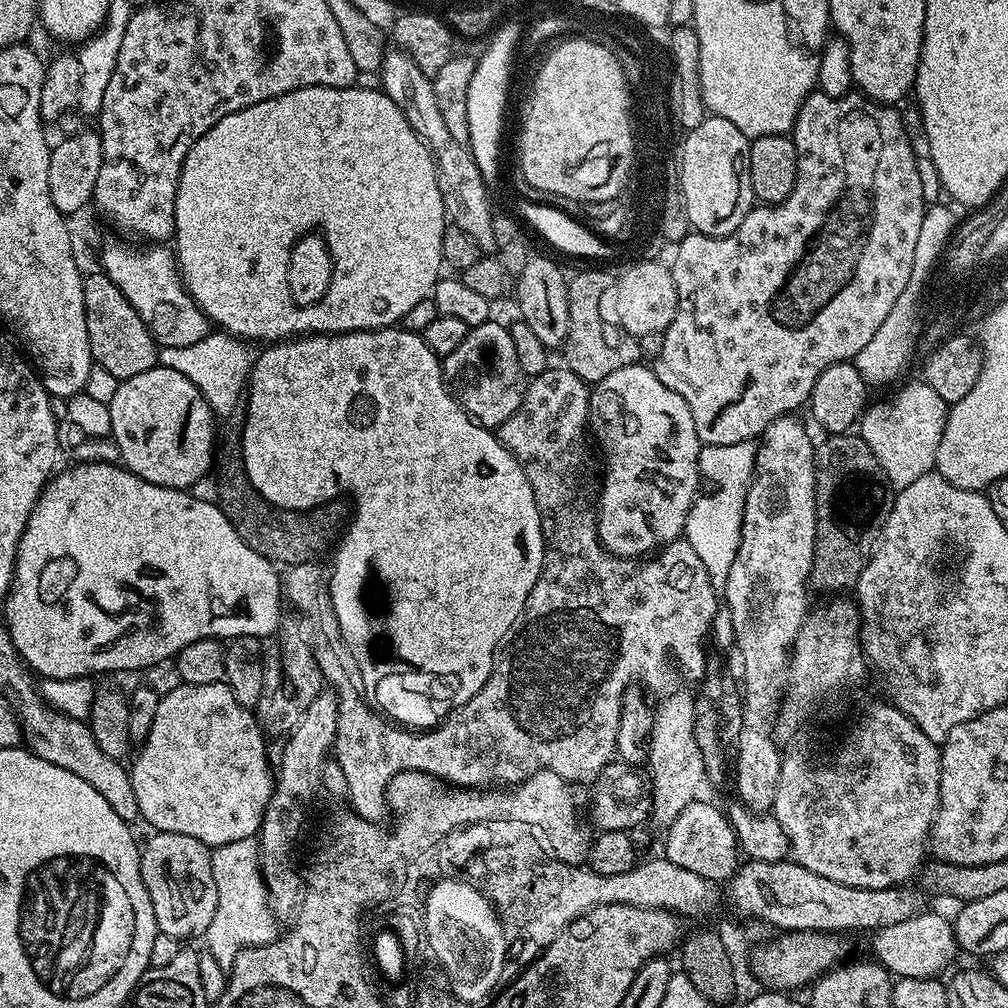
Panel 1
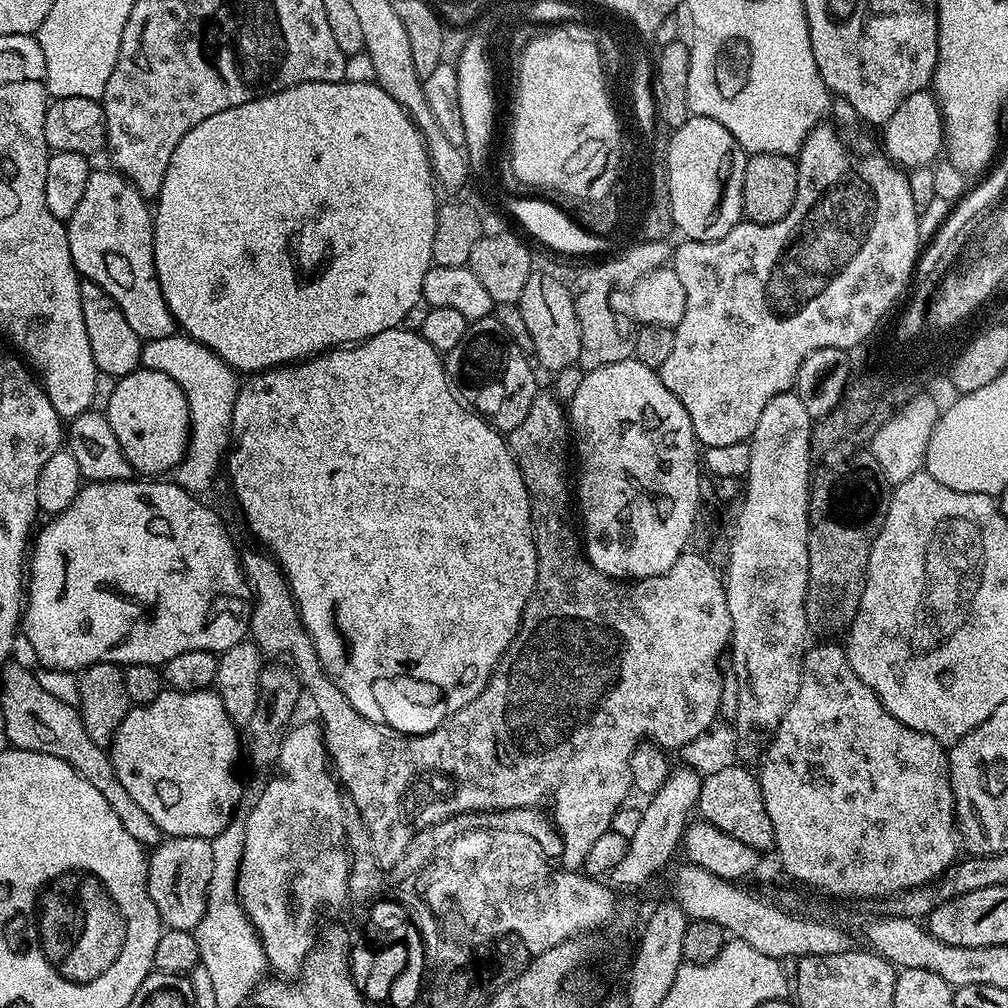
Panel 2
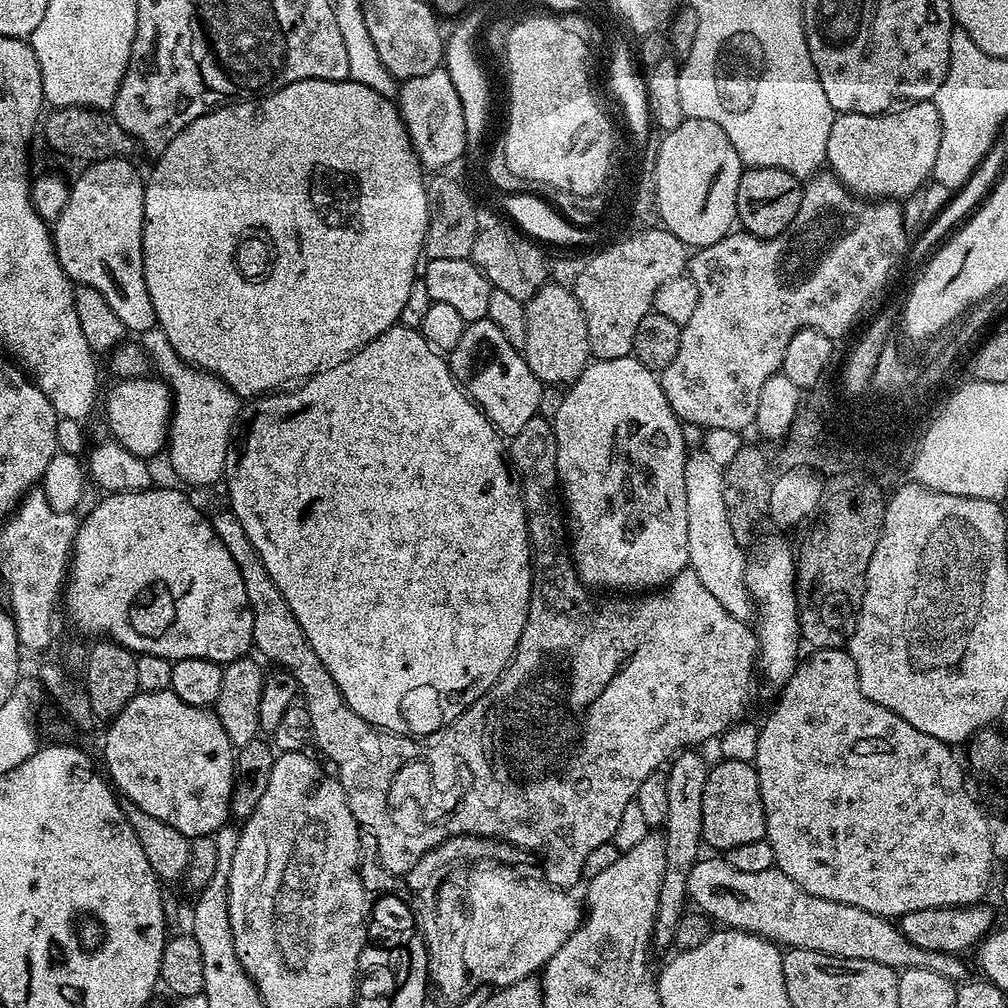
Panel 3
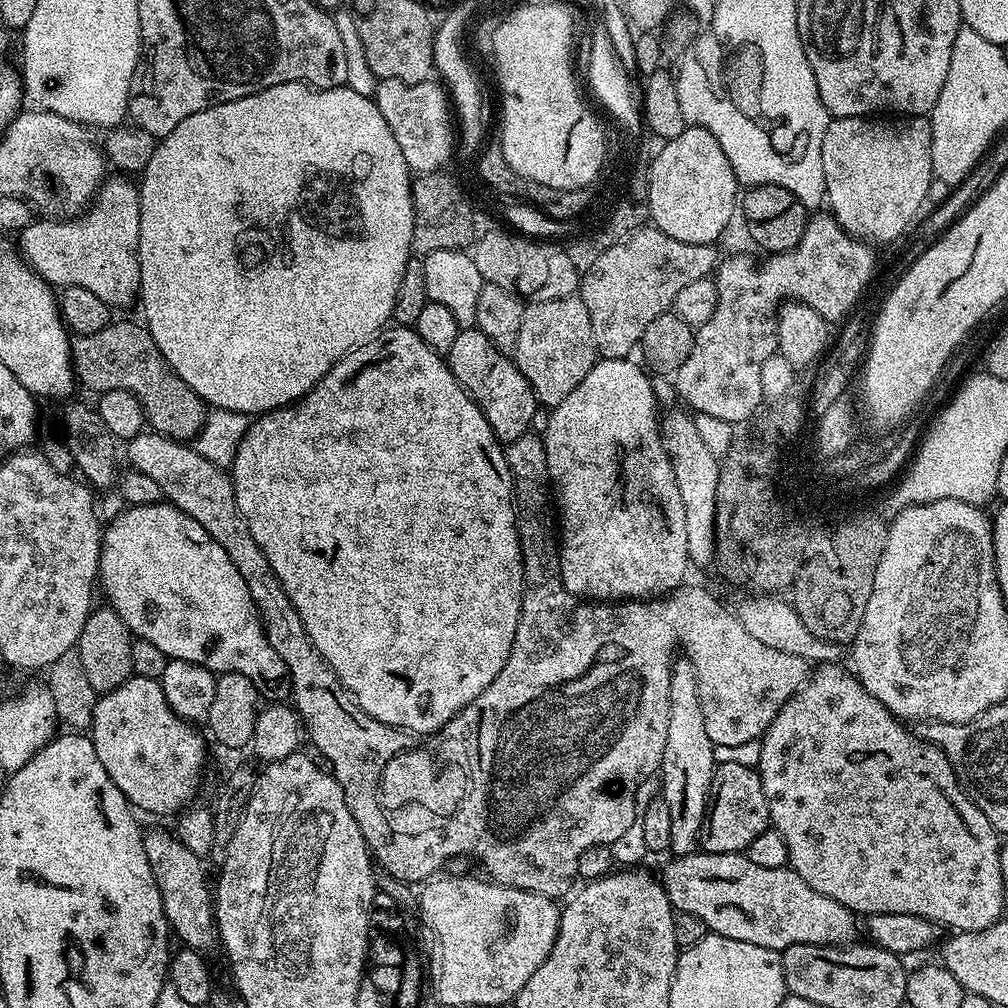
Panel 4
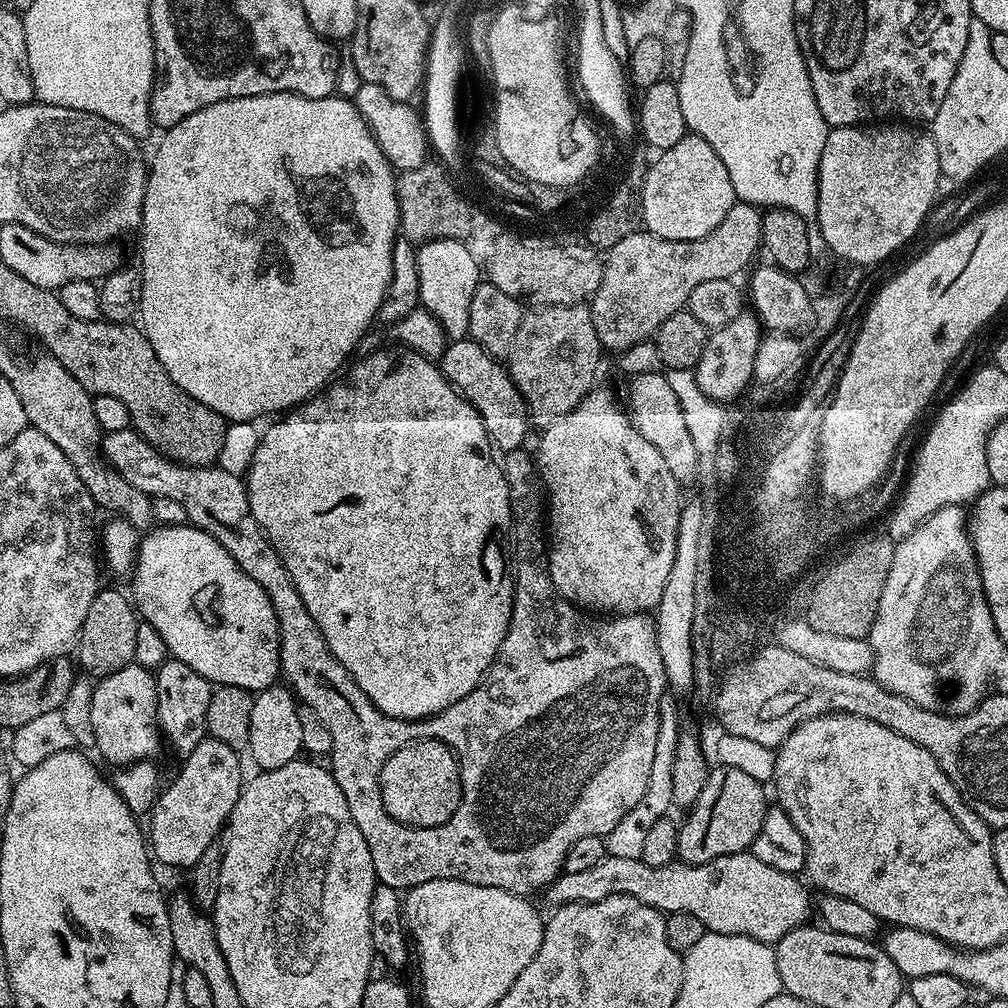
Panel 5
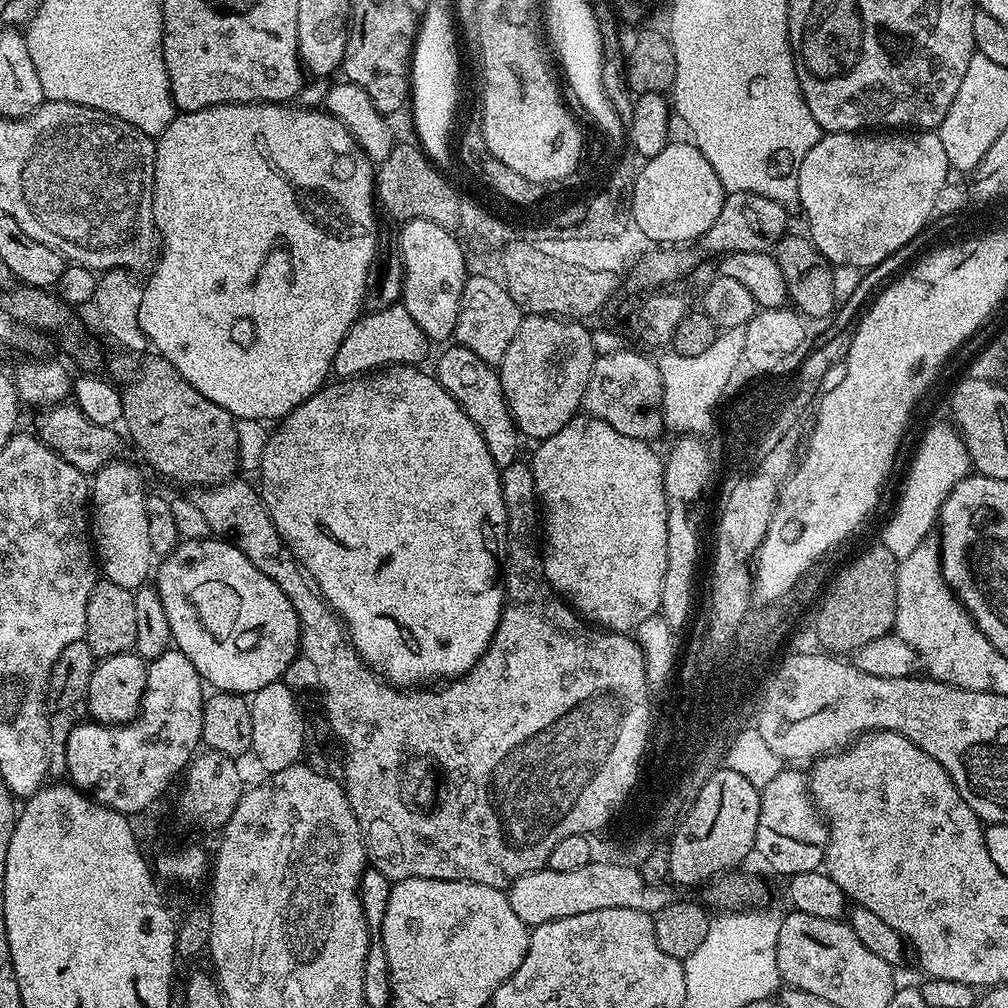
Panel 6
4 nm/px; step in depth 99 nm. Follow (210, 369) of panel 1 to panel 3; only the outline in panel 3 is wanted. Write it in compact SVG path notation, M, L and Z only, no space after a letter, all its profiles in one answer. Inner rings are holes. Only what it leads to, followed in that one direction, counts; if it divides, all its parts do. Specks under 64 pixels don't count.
M159 326L139 333L138 342L147 352L155 375L167 383L174 397L166 445L166 457L172 463L173 474L196 488L204 488L207 484L219 485L224 479L228 445L234 439L234 429L240 419L241 397L211 372L205 372L194 364L185 364Z

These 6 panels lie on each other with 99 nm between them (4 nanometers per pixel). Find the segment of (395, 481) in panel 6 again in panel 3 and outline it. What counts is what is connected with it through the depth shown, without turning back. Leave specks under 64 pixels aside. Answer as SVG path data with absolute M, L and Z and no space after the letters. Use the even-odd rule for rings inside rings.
M403 326L387 328L382 335L371 340L365 348L359 348L358 351L353 352L350 358L346 358L338 366L327 368L324 372L317 372L316 375L308 377L291 390L265 394L245 403L240 413L238 431L232 443L228 445L223 483L228 484L228 500L232 503L229 504L230 511L236 515L238 522L242 522L242 530L246 530L246 538L250 538L254 550L260 555L262 566L266 566L266 574L270 574L270 578L274 578L274 586L282 590L282 598L286 598L290 610L294 610L294 618L298 626L306 634L314 654L322 658L322 666L326 666L330 678L334 678L350 710L354 710L354 714L358 714L366 722L376 725L377 728L383 728L389 733L401 732L402 735L408 736L404 738L431 737L440 729L454 723L474 703L472 696L478 696L479 692L484 692L484 688L489 689L496 672L500 672L500 668L507 668L511 663L514 650L522 638L522 630L526 626L528 603L532 593L532 548L528 544L528 523L524 513L524 501L520 499L520 486L510 471L510 464L506 459L506 444L500 433L484 417L481 408L472 403L468 393L457 384L452 371L448 368L447 359L426 342L426 338L419 330Z

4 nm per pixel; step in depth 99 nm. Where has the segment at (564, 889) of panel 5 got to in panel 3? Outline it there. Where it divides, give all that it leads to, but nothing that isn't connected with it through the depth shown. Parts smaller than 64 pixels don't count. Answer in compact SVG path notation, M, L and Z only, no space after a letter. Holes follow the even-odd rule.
M701 858L690 870L687 899L691 903L693 900L697 904L693 905L717 925L742 932L752 932L755 936L763 936L764 939L771 940L773 944L783 946L785 949L805 948L837 956L840 959L865 959L895 970L906 968L934 970L934 974L942 974L953 982L963 981L969 975L968 968L960 961L963 959L959 955L931 952L914 946L910 938L903 936L899 927L889 917L870 914L870 910L858 910L858 906L846 906L842 902L806 894L806 890L802 890L793 880L786 878L786 874L782 874L775 866L770 870L762 870L758 874L742 874L742 870L734 870L734 866L730 866L727 858L720 858L720 860Z

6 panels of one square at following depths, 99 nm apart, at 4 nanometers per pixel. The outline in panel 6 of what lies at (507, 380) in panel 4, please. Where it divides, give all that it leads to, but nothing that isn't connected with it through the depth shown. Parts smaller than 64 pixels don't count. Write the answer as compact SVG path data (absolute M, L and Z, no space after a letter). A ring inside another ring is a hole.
M448 346L436 364L434 375L443 388L462 406L464 413L478 426L482 438L486 442L486 450L490 450L490 458L494 458L496 467L503 469L517 463L522 437L516 431L516 423L512 421L512 411L502 390L499 371L493 365L482 362L478 354L459 346ZM504 448L504 452L500 452Z

